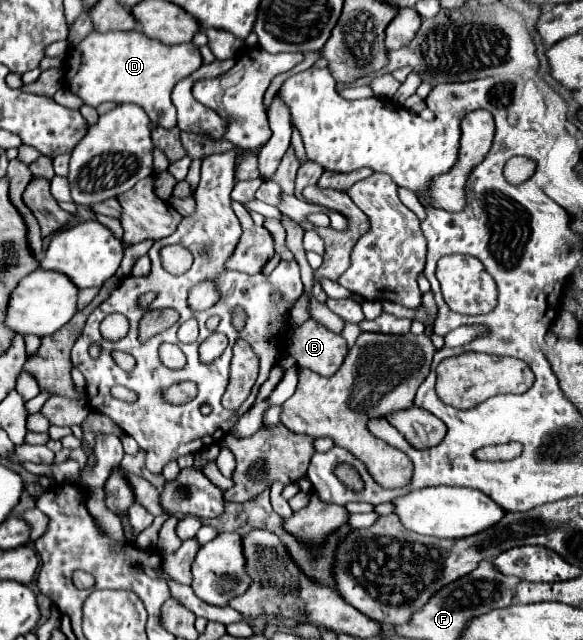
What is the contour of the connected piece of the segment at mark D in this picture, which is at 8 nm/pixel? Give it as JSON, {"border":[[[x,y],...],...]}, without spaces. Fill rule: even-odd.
{"border":[[[92,31],[86,39],[82,39],[72,51],[68,59],[68,73],[66,73],[66,85],[72,93],[76,93],[86,105],[98,107],[104,101],[112,103],[136,103],[140,105],[152,123],[156,127],[172,129],[176,127],[176,107],[170,101],[170,93],[178,81],[194,73],[202,65],[202,55],[194,43],[182,43],[182,45],[164,45],[156,39],[146,37],[142,31]]]}

